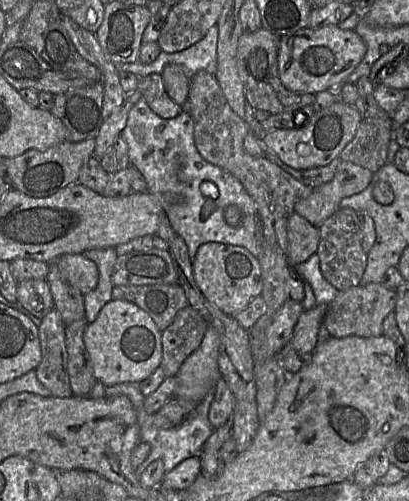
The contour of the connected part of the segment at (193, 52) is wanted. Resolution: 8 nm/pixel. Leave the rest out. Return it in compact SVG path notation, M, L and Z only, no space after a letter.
M214 25L200 41L185 50L172 53L161 51L150 64L143 64L137 60L117 67L118 70L134 73L140 78L152 73L162 74L167 64L182 66L189 78L200 70L214 75L217 70L217 43L218 28Z

